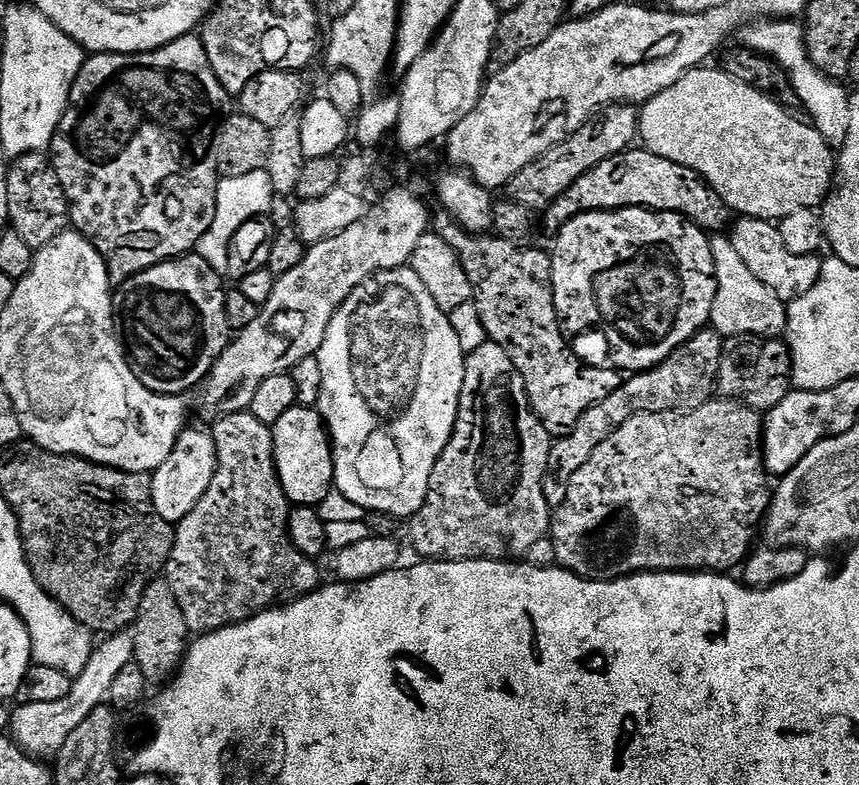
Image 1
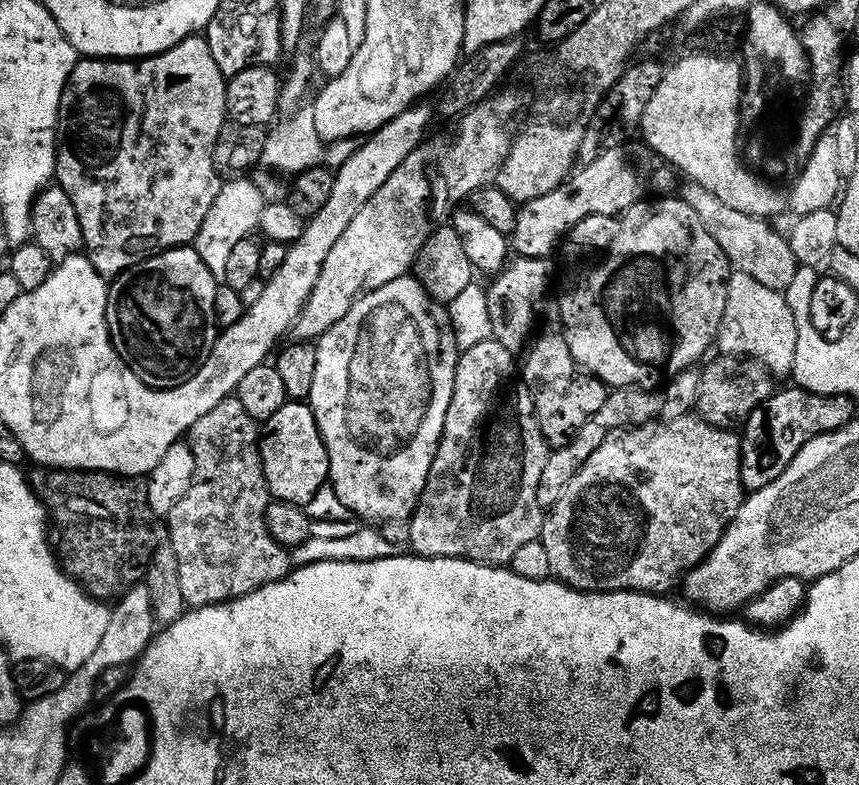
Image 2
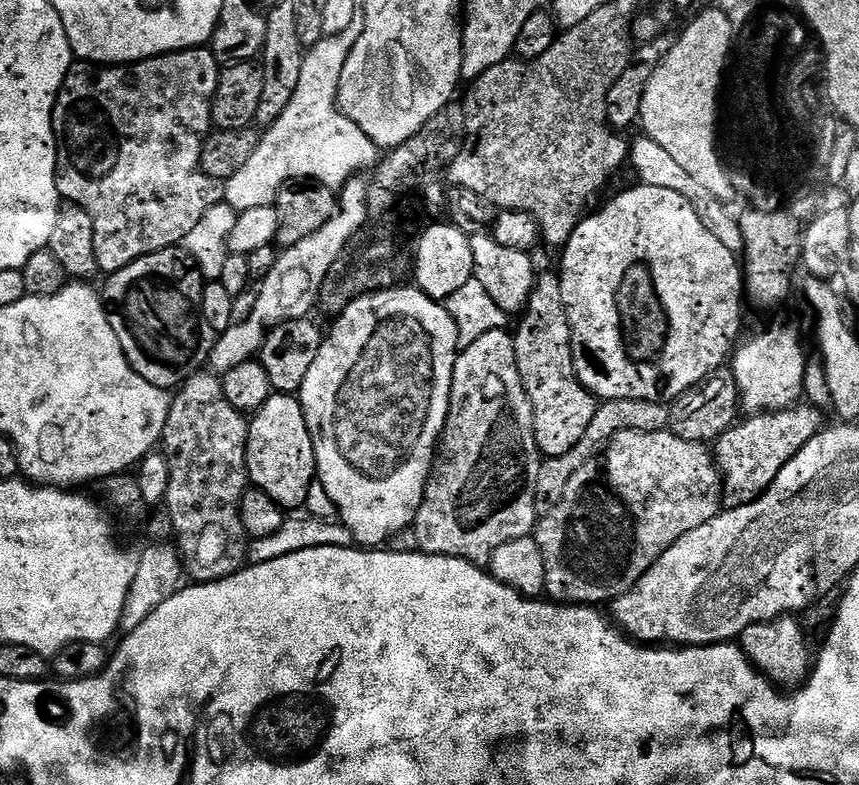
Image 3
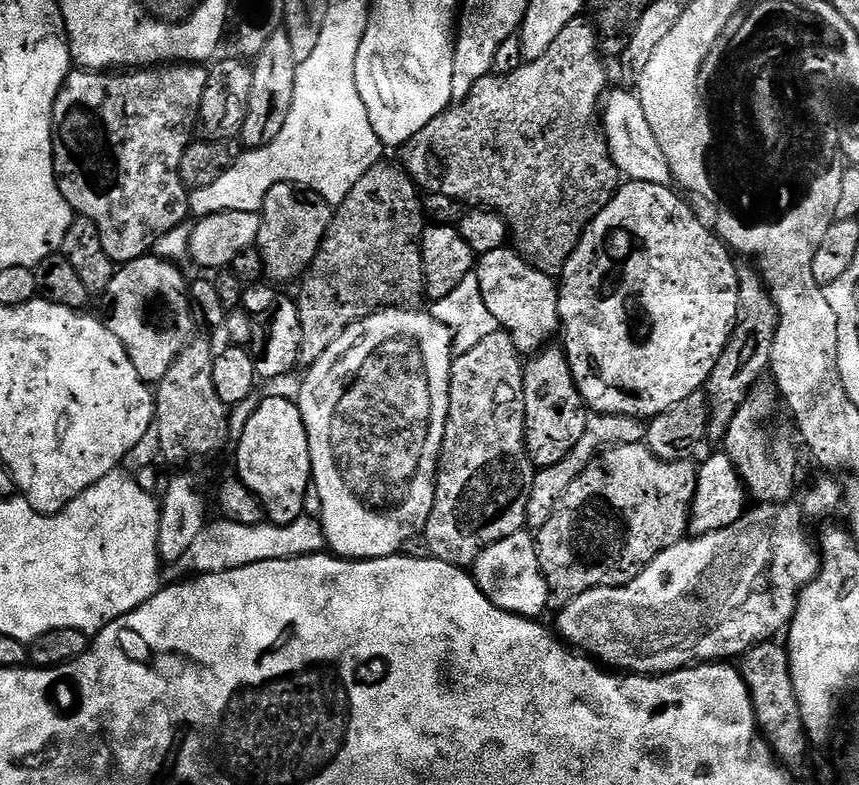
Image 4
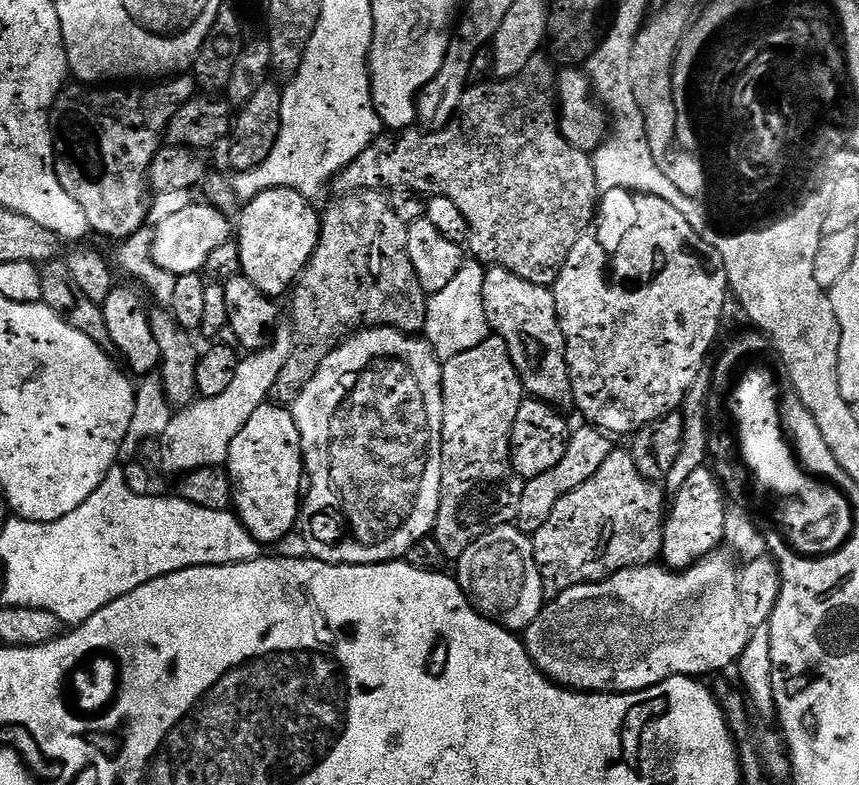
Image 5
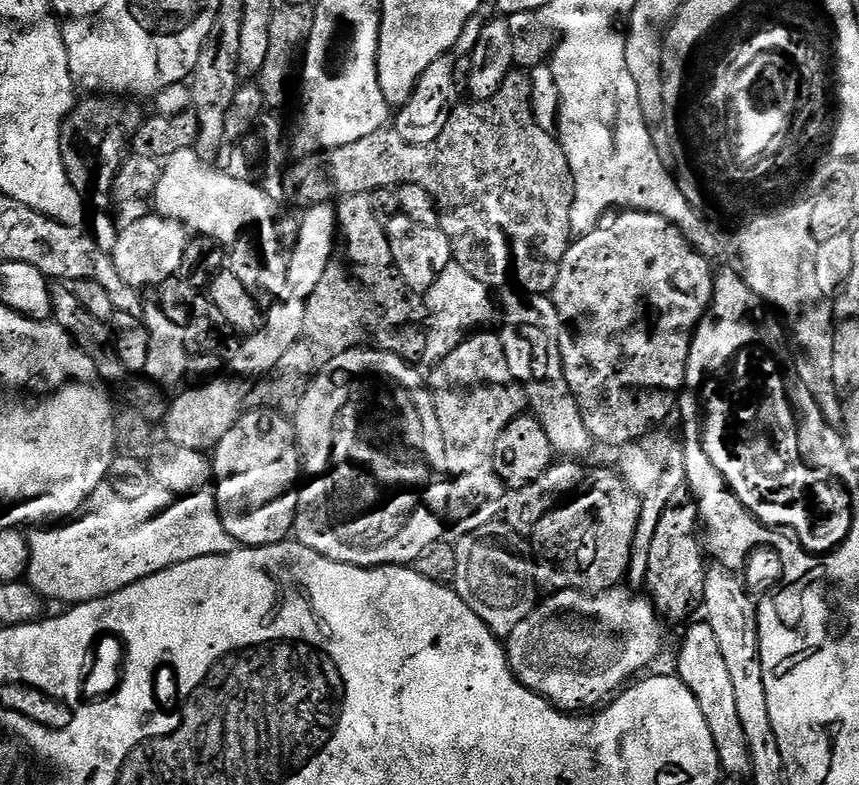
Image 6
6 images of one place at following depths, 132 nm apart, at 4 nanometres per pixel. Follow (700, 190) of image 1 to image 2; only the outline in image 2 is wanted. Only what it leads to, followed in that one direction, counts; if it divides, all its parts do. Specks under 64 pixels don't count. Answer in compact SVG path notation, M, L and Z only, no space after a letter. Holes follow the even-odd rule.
M629 142L618 146L614 150L606 150L598 162L590 162L579 170L573 171L571 177L558 190L546 194L542 198L534 198L530 202L519 205L516 210L514 230L510 237L510 248L517 257L549 259L556 247L561 247L562 241L571 236L573 230L586 218L591 216L621 216L636 204L645 203L649 198L659 197L661 194L672 194L676 188L677 169L667 160L663 160L653 148L643 142Z

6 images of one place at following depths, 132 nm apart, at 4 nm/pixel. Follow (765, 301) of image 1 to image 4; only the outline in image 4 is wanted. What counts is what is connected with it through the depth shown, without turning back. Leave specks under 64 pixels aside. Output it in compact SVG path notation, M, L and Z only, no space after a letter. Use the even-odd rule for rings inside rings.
M757 387L748 393L747 400L730 422L728 432L722 441L722 448L734 462L749 497L760 504L776 504L789 501L793 497L792 464L788 460L775 460L772 457L772 440L768 437L767 424L776 408L776 400L778 404L778 396L771 387L764 387Z

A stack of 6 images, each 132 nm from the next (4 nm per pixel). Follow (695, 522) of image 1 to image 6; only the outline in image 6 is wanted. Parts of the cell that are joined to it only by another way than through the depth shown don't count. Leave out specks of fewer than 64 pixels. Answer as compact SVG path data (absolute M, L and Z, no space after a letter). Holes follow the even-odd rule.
M615 467L600 468L593 476L591 473L587 488L588 492L581 491L575 498L561 503L560 507L546 514L546 518L542 518L542 522L538 522L538 526L530 533L536 566L536 583L541 589L552 588L548 590L553 593L595 594L617 587L627 575L630 554L634 546L634 530L638 526L641 497L630 490L630 486Z

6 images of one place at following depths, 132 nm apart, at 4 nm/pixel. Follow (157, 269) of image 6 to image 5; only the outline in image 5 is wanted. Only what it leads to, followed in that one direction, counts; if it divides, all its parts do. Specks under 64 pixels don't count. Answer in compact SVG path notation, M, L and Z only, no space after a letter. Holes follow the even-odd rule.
M193 202L189 208L178 210L178 214L173 214L161 224L155 225L150 236L150 251L156 265L175 276L200 272L206 258L210 258L210 254L214 254L218 246L227 244L233 239L233 221L231 224L220 212L223 211L211 203Z

